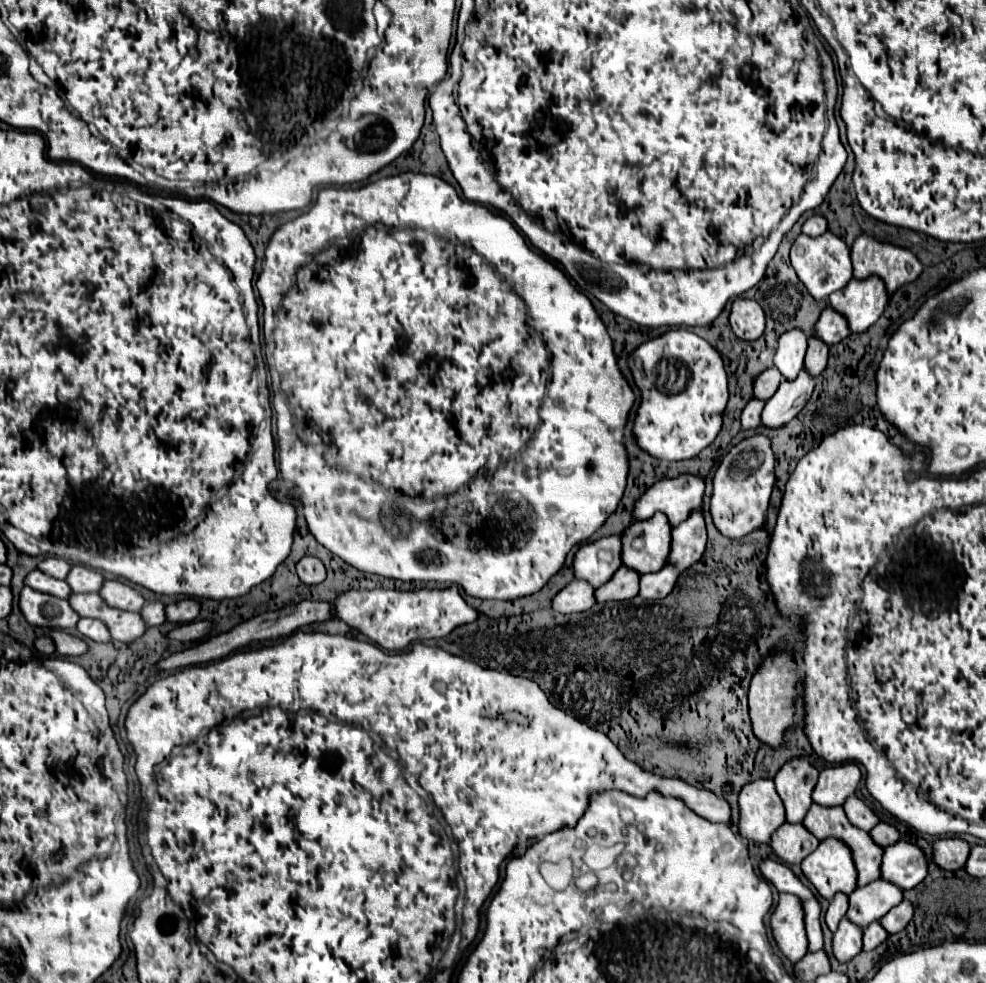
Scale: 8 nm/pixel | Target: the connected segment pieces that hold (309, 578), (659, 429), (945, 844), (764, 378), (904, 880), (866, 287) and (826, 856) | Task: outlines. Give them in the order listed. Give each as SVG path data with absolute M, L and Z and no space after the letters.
M304 556L296 564L296 572L304 584L320 584L326 580L326 568L324 564L314 556Z
M670 330L658 338L642 344L630 358L630 368L634 372L636 386L642 392L642 404L634 422L634 434L638 446L654 458L660 460L686 460L700 450L704 450L722 428L722 414L728 404L728 376L724 370L724 360L718 350L688 330Z
M942 838L932 844L934 862L944 870L960 870L970 856L970 844L962 838Z
M776 366L764 370L756 382L754 382L754 398L760 398L760 400L768 400L780 386L782 382L782 374L778 374Z
M896 842L894 846L886 846L886 856L882 858L882 878L900 886L902 890L912 890L916 888L924 878L928 876L928 856L924 854L922 848L910 842Z
M868 276L868 278L852 278L838 294L830 294L828 302L846 316L850 322L852 332L868 330L884 312L890 300L888 288L882 278Z
M826 838L802 862L802 872L812 886L832 898L836 892L850 894L858 886L858 870L850 854L850 846L838 838Z

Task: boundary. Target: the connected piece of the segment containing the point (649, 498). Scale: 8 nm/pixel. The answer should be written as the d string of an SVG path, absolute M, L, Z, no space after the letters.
M680 474L676 478L664 478L648 488L634 506L634 518L646 520L656 510L670 518L672 526L678 526L688 514L702 506L704 478L694 474Z

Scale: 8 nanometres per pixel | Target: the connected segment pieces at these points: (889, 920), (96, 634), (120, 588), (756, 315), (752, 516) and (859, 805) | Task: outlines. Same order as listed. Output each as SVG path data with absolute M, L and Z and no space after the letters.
M904 900L898 906L894 906L894 910L890 910L890 914L880 918L882 926L888 930L888 934L900 932L914 918L914 906L910 906L910 904L912 904L910 900Z
M82 618L82 620L78 622L76 630L78 630L82 636L86 636L86 638L90 638L90 640L94 640L94 642L110 642L110 640L112 640L112 636L110 636L110 632L106 630L106 626L104 626L100 620L94 620L94 618Z
M106 580L100 590L100 596L106 600L106 604L128 612L140 612L146 602L138 590L130 588L120 580Z
M736 298L730 312L730 326L742 340L758 340L766 328L766 314L756 300Z
M754 434L740 440L732 450L722 458L716 476L714 492L710 502L710 512L716 528L728 538L742 538L752 530L760 528L768 510L770 494L776 482L774 476L774 452L772 442L764 434Z
M850 796L846 798L844 802L844 810L846 810L846 816L850 822L854 822L854 826L870 832L876 824L878 824L878 816L874 814L872 808L868 808L860 798L856 796Z

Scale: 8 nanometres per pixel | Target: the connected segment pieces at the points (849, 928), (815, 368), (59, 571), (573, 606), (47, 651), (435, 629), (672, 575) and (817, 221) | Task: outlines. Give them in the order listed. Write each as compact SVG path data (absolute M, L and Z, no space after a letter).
M848 918L840 920L838 930L834 932L834 956L840 962L848 962L862 950L862 934L864 928L850 922Z
M810 334L804 366L810 370L810 374L818 376L826 368L826 360L828 360L828 344L822 342L816 334Z
M46 558L46 560L40 562L38 568L44 570L46 574L54 576L54 578L62 578L64 580L68 576L68 572L72 570L72 564L68 560L62 560L62 558Z
M572 580L564 590L560 590L554 600L552 600L552 608L556 612L582 612L588 610L592 604L596 602L594 598L594 588L590 582L586 580Z
M40 636L36 640L36 650L42 652L44 656L52 656L52 654L56 654L56 644L54 644L54 640L50 636Z
M456 586L444 590L418 590L418 592L396 592L396 590L350 590L336 598L336 616L342 618L350 628L356 628L372 642L386 650L404 650L416 640L436 640L448 636L462 624L476 622L478 612L466 604Z
M666 564L660 572L644 574L640 578L640 596L650 598L650 600L666 598L672 592L678 576L680 576L680 570L672 564Z
M820 214L810 216L810 218L804 222L804 226L802 226L802 232L808 234L808 236L820 236L820 234L824 234L826 230L828 230L828 220L826 220L824 216L820 216Z

